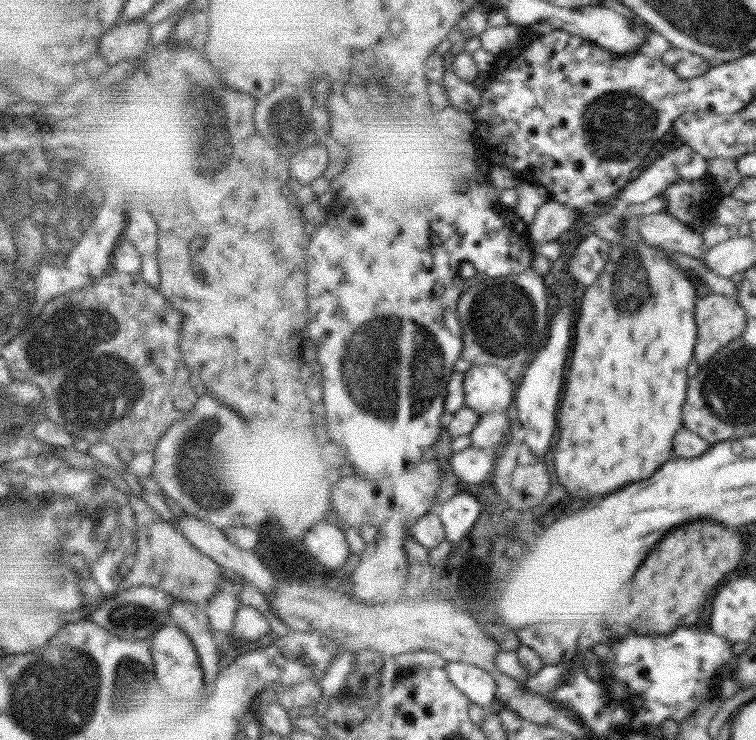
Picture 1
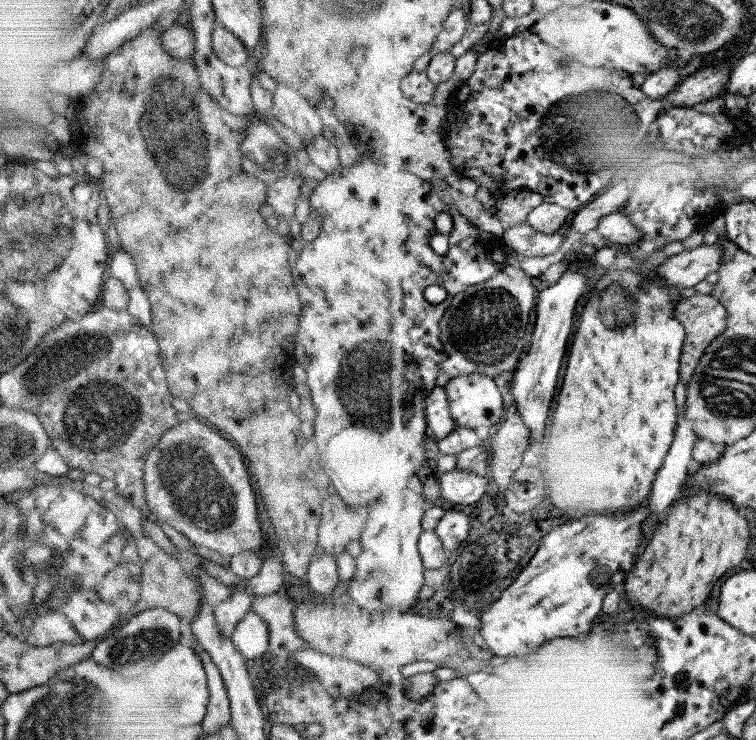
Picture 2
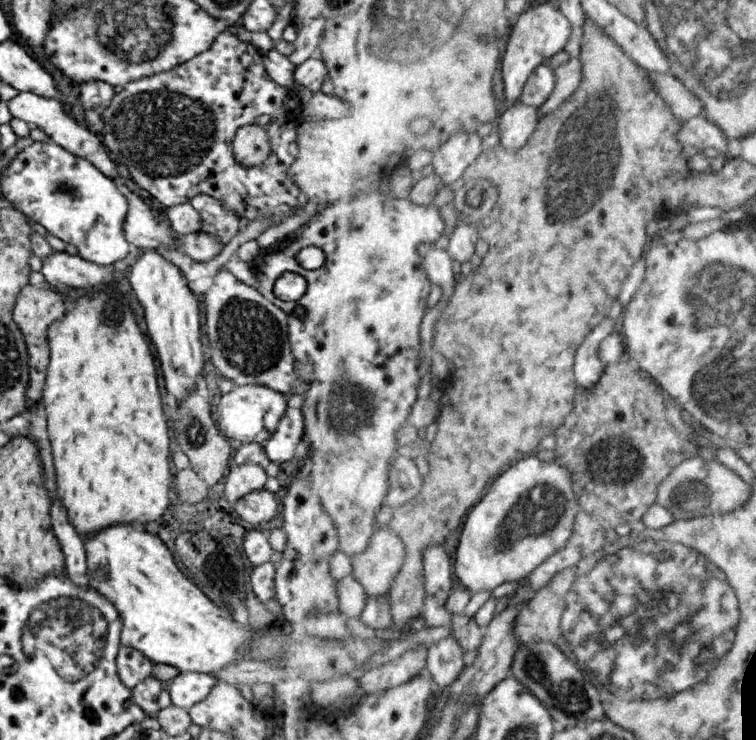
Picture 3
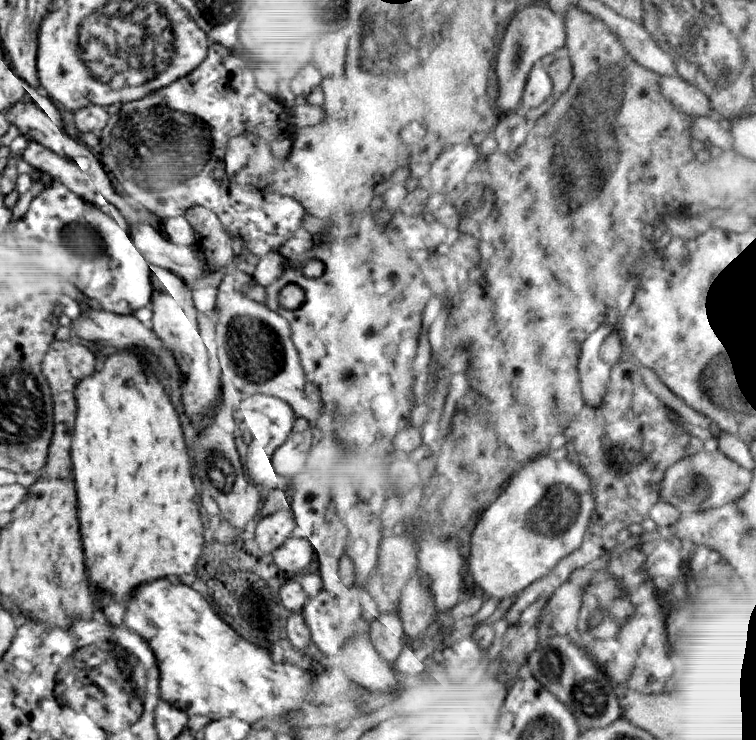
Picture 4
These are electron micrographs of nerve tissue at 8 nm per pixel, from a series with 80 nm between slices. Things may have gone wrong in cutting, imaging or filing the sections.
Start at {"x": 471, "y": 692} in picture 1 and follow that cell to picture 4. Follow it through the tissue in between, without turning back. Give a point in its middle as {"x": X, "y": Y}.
{"x": 219, "y": 737}

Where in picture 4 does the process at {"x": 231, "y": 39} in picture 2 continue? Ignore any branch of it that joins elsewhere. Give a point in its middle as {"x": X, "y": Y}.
{"x": 540, "y": 86}

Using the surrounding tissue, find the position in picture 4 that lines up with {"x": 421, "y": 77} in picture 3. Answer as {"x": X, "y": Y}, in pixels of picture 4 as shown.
{"x": 414, "y": 81}

